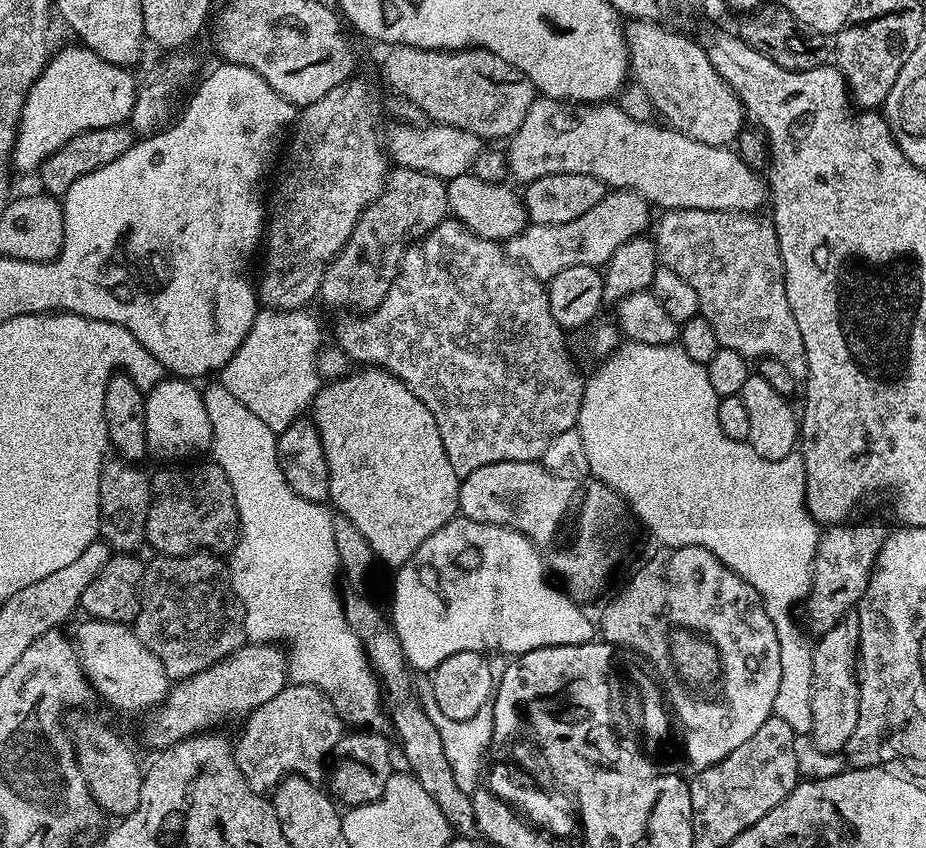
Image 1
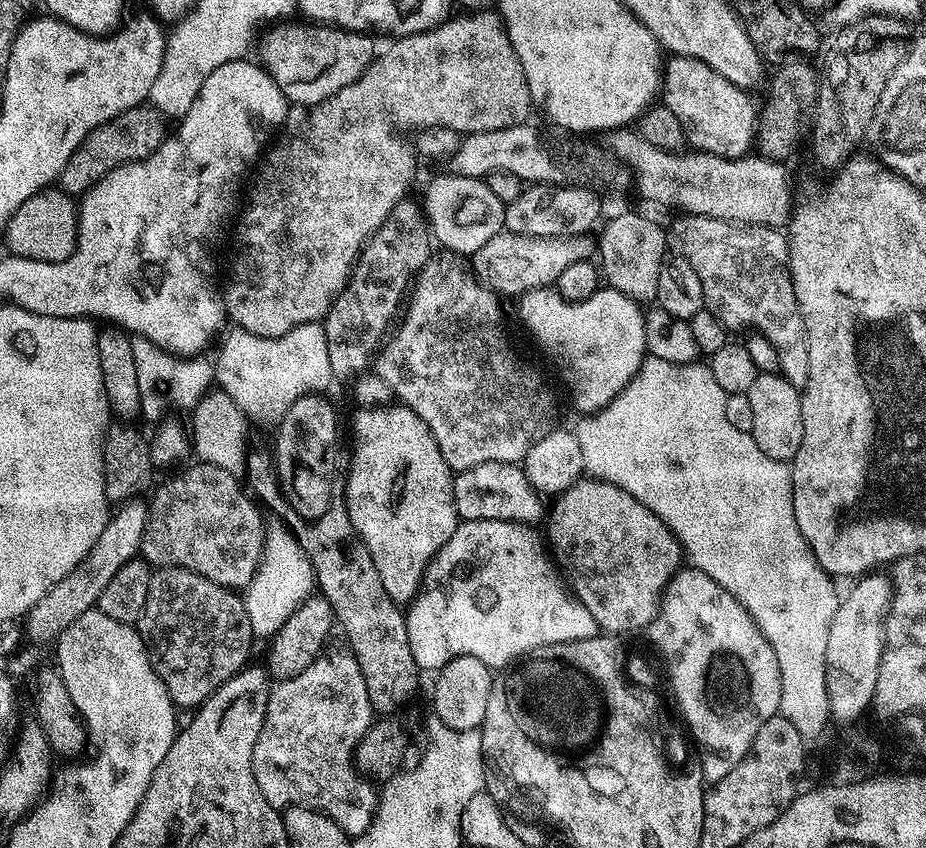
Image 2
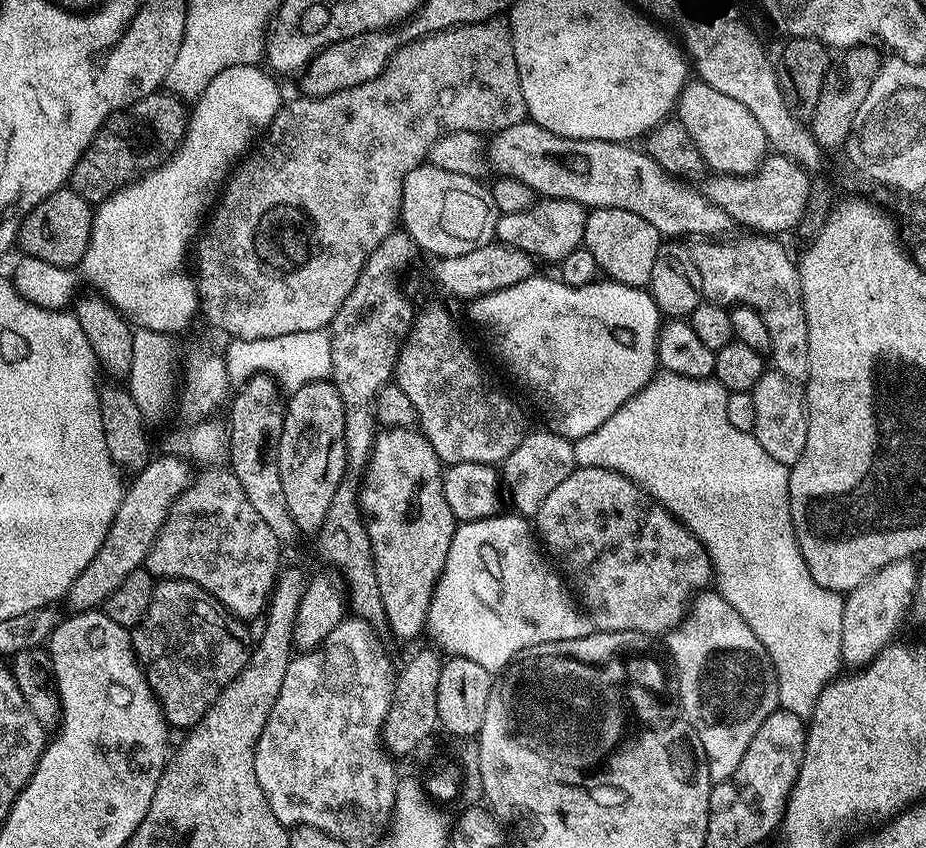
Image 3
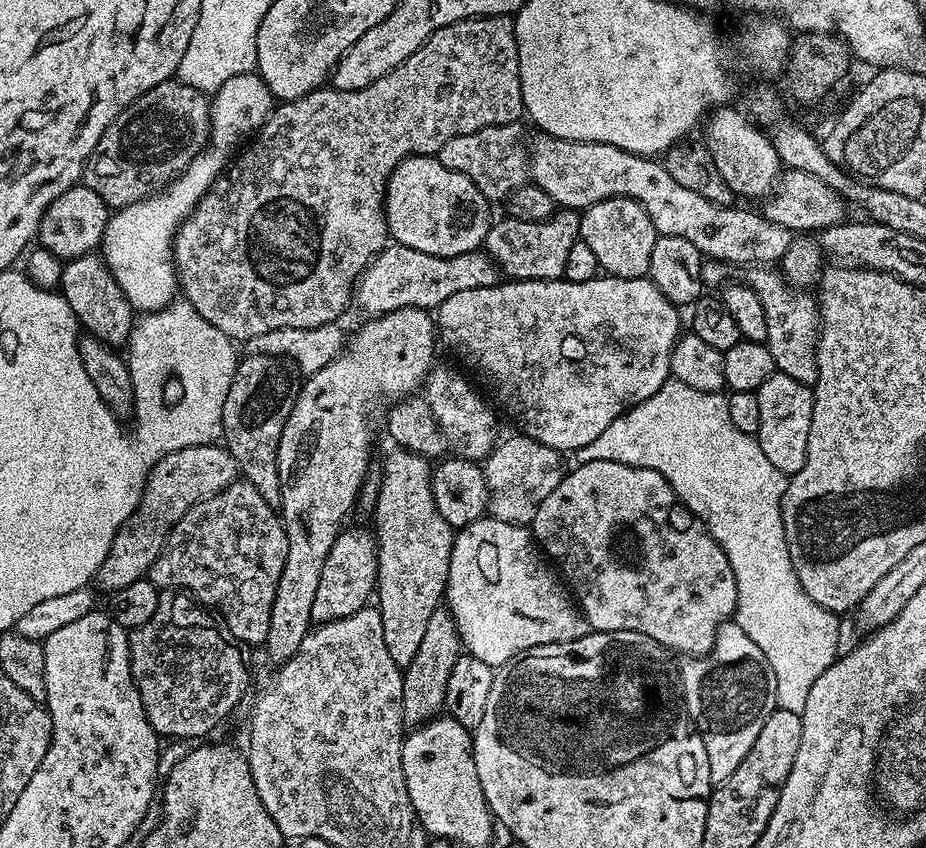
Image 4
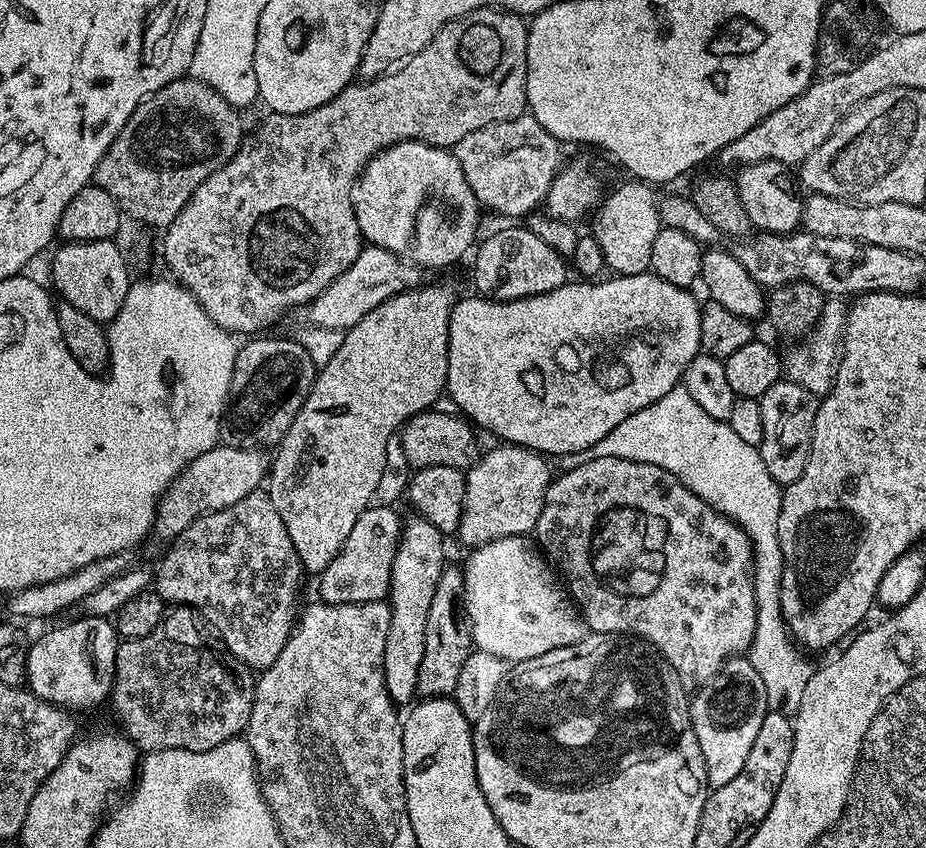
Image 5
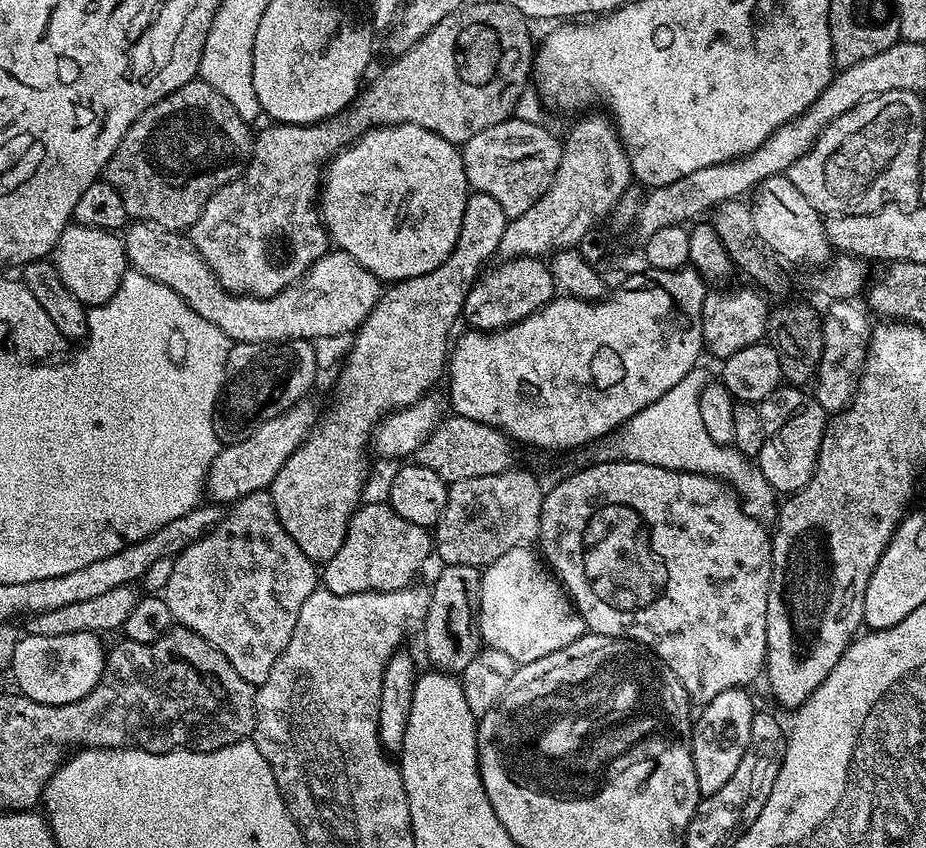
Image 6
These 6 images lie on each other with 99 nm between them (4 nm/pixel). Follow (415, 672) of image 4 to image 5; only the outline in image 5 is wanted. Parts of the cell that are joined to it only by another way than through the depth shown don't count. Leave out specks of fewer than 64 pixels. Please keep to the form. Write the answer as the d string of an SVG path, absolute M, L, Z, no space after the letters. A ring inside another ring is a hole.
M445 567L442 578L438 578L438 586L434 590L434 599L430 602L430 618L426 622L426 650L422 654L422 666L418 666L417 693L424 698L448 698L453 695L458 686L458 673L466 663L466 658L474 650L472 642L472 627L468 621L468 609L462 599L464 595L463 567Z

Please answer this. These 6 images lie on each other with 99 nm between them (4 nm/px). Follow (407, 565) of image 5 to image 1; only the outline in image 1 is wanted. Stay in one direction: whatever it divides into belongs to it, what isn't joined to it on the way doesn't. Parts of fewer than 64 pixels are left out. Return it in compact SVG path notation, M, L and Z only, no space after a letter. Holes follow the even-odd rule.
M364 366L359 369L361 372L353 371L340 379L325 383L319 392L313 398L310 405L310 419L315 424L318 434L322 438L322 450L326 454L326 466L330 474L330 490L328 491L328 500L331 507L339 515L345 516L362 532L362 536L369 543L370 550L373 551L375 559L381 564L389 564L392 570L402 567L446 522L450 522L458 512L460 507L460 481L461 477L454 474L454 466L450 466L450 458L446 458L446 450L442 446L442 434L438 434L438 422L434 422L434 414L426 410L426 406L416 395L403 384L397 376L390 375L384 368L375 366Z

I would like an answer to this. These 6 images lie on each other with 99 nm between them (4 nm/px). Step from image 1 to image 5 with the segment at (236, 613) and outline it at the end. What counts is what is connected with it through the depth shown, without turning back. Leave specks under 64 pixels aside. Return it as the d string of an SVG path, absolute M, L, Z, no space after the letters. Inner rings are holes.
M176 606L146 638L121 639L116 646L116 673L110 704L120 715L119 727L144 754L162 750L205 752L239 737L248 727L254 695L253 673L202 623L191 608Z

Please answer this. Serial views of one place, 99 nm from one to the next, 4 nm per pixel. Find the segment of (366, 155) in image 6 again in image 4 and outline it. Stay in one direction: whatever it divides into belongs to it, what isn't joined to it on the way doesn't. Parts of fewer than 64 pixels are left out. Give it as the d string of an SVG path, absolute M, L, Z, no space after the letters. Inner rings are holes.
M407 156L388 177L388 188L384 192L384 217L388 223L388 235L402 246L422 250L431 256L457 256L477 251L488 237L488 229L494 223L490 201L466 178L466 174L447 169L436 156Z

